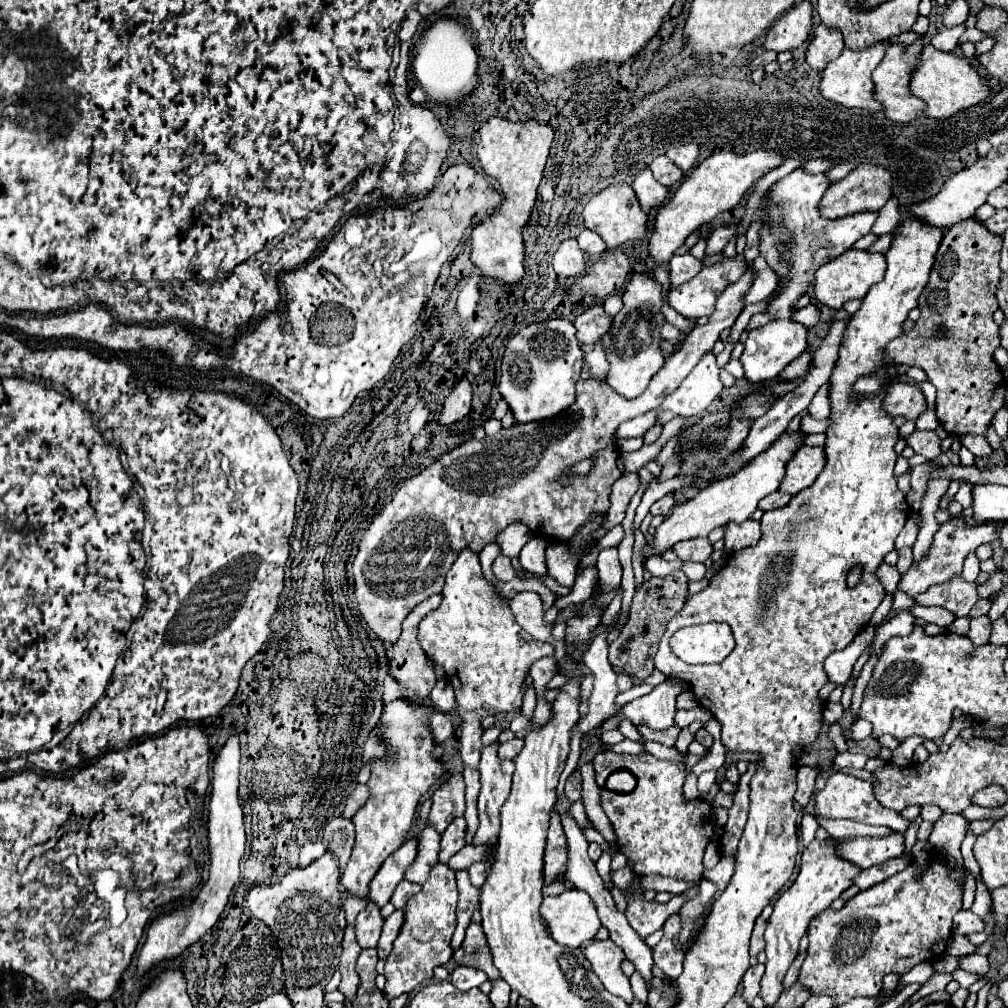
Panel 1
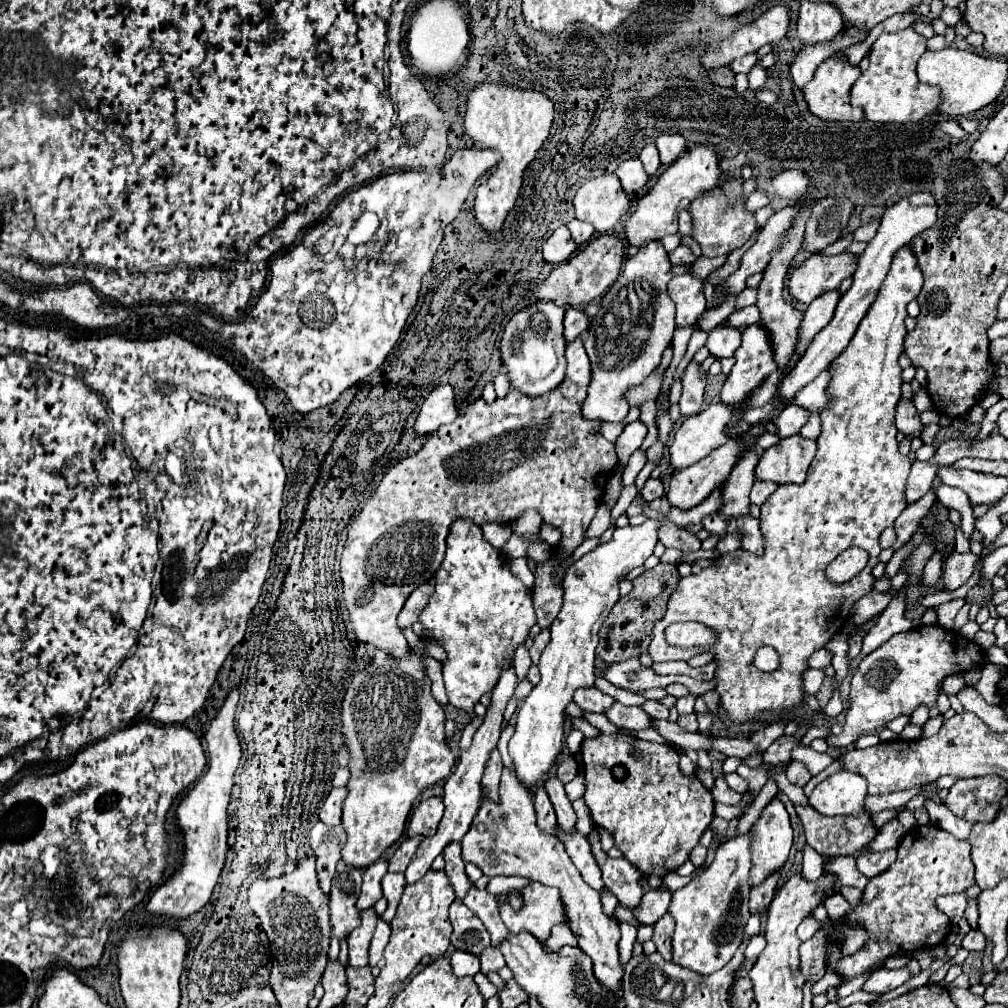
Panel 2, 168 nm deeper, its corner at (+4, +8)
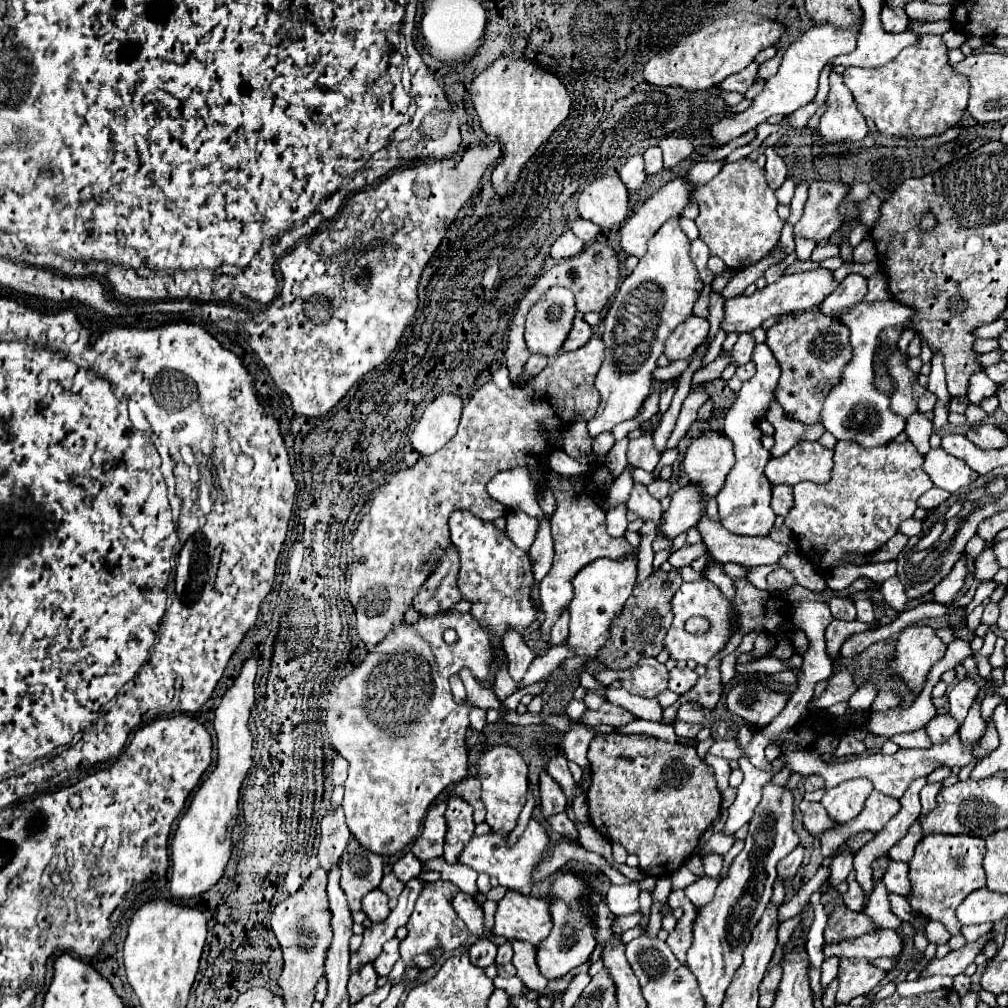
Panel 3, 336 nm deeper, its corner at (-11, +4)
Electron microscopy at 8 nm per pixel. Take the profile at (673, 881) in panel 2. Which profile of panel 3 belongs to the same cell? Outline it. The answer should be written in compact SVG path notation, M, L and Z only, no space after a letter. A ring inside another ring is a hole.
M704 877L698 883L694 883L694 885L690 885L690 887L684 889L686 897L692 901L692 905L696 907L696 911L702 909L704 905L708 905L708 901L712 901L712 895L714 895L718 883L720 883L720 877L716 877L716 879Z

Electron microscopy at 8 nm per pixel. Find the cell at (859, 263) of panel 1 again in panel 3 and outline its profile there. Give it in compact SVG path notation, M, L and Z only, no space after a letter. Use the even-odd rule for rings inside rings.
M816 269L816 271L780 277L776 283L770 283L764 289L758 289L750 297L740 295L740 297L728 299L724 305L724 319L720 323L720 329L726 333L754 331L756 327L760 327L766 319L770 319L774 315L788 315L792 311L808 311L816 303L822 303L828 297L828 293L832 293L836 289L836 285L838 283L834 281L832 271L828 271L828 269Z

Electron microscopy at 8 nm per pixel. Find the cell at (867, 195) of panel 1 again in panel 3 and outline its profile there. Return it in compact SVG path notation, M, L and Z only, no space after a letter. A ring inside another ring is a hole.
M812 313L784 315L774 327L768 329L766 345L782 369L774 397L782 405L784 415L792 415L792 419L802 425L820 423L824 393L840 381L844 365L852 359L848 327L834 317L812 317Z

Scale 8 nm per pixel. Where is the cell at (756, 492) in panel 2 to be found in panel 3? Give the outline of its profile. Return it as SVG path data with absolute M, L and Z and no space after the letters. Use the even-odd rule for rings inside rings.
M776 485L772 489L772 509L774 509L776 515L786 517L788 511L792 509L792 501L794 501L792 487L788 487L788 485Z

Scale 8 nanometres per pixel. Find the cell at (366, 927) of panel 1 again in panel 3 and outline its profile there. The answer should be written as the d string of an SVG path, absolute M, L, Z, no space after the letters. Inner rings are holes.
M366 965L364 969L356 971L350 975L350 981L348 981L348 997L350 997L350 1005L358 1003L362 997L366 997L368 993L374 993L376 991L376 971L370 965Z

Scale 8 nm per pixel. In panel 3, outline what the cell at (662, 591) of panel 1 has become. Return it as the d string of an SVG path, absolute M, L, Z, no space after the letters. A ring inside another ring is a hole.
M658 569L642 583L636 583L632 597L628 597L628 601L624 603L624 613L620 613L616 621L612 621L612 637L608 637L608 645L600 649L598 661L612 671L620 671L634 667L644 657L656 657L662 651L666 631L672 625L670 599L680 585L682 585L682 577L676 569L668 573Z

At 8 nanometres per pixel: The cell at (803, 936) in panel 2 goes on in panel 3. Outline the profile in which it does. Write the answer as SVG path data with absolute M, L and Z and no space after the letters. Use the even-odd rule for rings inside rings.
M840 851L840 855L834 857L834 861L830 863L830 881L832 881L832 889L850 875L852 871L852 853L850 851Z

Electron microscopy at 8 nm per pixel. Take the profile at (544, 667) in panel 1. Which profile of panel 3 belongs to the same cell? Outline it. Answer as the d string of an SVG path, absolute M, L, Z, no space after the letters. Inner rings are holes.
M564 609L560 619L552 627L552 645L558 645L568 637L568 619L570 619L570 613L568 613L568 609Z

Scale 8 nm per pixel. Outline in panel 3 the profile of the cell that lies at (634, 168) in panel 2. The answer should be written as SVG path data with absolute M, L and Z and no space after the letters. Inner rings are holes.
M634 155L630 157L622 169L618 171L622 183L628 187L628 191L636 191L642 187L642 183L646 181L646 173L644 173L644 161L642 155Z

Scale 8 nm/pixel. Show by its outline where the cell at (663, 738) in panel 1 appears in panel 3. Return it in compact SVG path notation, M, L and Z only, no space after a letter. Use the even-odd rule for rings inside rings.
M606 701L598 711L586 709L580 721L584 725L590 725L590 727L594 727L594 725L612 725L612 727L616 727L616 725L626 725L626 723L630 723L634 719L636 717L630 711L626 711L622 707L614 707L612 703Z

